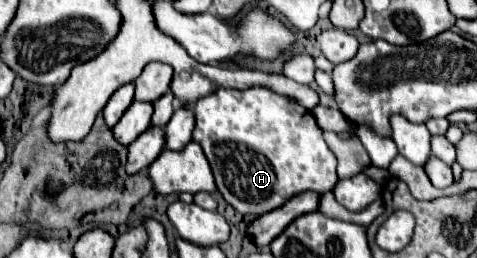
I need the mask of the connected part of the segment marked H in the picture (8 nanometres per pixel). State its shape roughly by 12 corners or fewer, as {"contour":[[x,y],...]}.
{"contour":[[265,86],[199,98],[219,194],[259,218],[335,186],[313,114]]}

